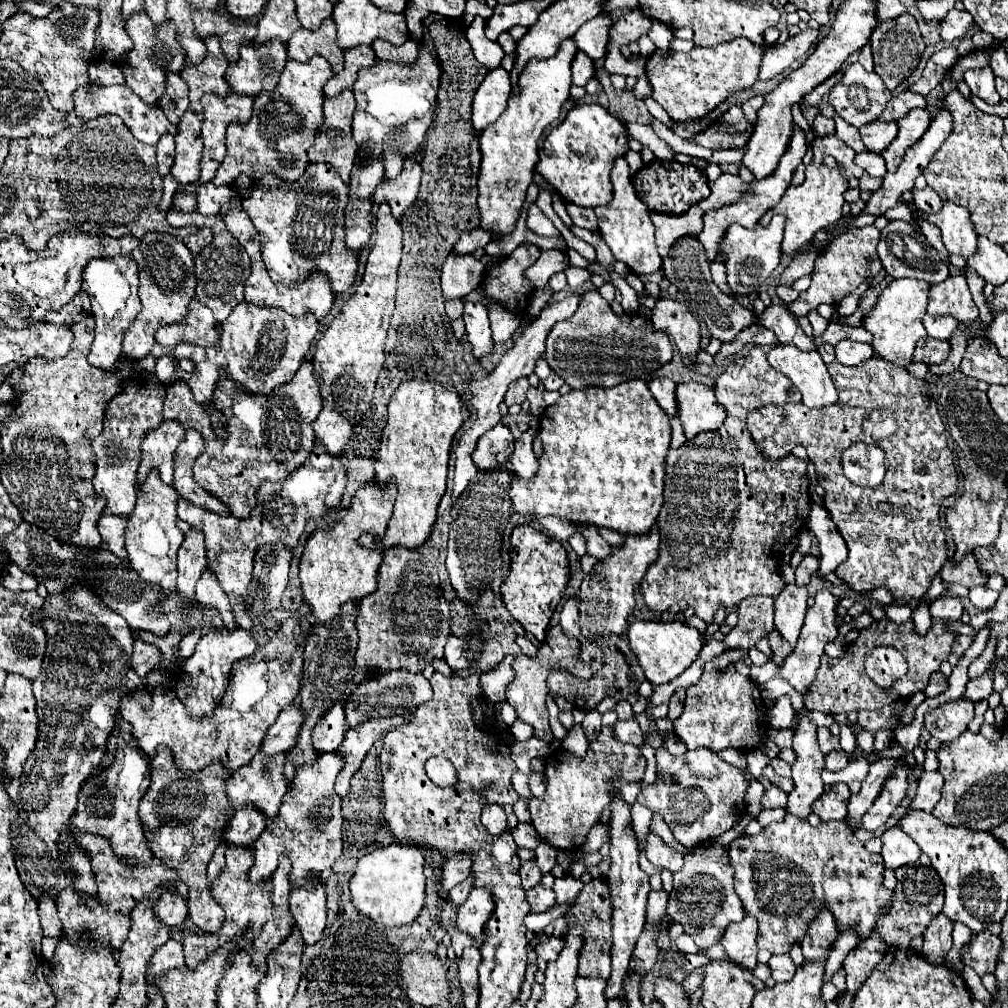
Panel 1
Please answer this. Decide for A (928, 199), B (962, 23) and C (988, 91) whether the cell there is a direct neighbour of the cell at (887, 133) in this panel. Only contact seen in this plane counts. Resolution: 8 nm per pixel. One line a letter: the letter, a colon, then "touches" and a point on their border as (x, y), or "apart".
A: apart
B: apart
C: apart

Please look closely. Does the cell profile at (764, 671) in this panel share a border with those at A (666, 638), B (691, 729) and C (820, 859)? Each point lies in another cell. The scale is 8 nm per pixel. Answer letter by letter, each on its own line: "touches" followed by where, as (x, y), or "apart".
A: apart
B: touches (754, 682)
C: apart

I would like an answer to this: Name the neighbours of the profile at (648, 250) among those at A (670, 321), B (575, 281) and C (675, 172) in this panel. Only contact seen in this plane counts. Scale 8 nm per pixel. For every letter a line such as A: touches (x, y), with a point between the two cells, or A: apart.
A: apart
B: apart
C: touches (638, 196)

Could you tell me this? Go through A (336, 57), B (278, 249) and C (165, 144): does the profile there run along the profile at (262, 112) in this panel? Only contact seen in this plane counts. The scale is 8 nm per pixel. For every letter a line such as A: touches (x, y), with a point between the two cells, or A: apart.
A: touches (301, 61)
B: touches (281, 177)
C: apart

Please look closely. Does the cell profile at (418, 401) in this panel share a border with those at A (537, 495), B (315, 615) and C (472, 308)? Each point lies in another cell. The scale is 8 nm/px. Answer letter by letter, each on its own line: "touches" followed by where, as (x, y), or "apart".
A: apart
B: touches (374, 535)
C: apart

